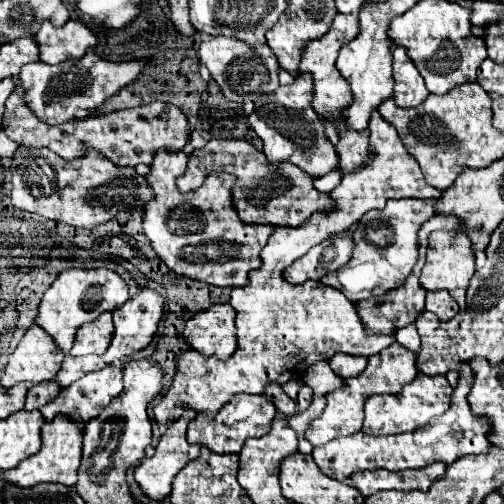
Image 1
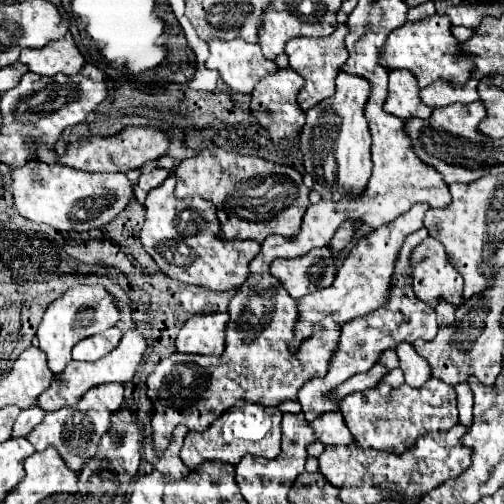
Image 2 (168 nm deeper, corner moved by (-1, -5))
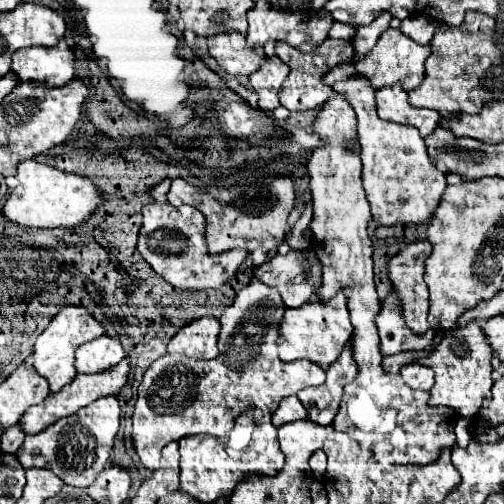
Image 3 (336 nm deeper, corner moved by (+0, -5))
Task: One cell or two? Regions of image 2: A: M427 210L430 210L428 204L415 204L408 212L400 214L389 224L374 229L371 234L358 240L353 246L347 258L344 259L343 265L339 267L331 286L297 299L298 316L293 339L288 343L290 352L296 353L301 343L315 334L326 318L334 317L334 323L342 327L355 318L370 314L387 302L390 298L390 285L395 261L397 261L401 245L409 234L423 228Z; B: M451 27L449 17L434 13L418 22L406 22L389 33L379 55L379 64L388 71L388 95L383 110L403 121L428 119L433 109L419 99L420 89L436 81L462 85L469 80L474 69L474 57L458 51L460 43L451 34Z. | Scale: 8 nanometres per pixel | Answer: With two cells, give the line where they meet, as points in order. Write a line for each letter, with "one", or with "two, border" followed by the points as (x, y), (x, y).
A: one
B: two, border (388, 73), (393, 69), (406, 68), (415, 78), (420, 88)

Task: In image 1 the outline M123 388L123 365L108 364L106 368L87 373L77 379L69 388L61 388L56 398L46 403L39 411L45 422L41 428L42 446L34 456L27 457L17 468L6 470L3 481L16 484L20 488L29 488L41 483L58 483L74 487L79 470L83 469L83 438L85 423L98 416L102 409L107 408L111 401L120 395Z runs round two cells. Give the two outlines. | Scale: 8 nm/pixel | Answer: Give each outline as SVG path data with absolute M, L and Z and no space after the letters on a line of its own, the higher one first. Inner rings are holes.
M108 364L106 368L87 373L84 377L77 379L69 388L61 388L56 398L46 403L39 411L45 420L53 420L55 416L65 415L79 423L87 423L98 416L102 409L107 408L111 401L120 395L123 388L123 365Z
M65 415L55 416L53 420L45 420L41 428L42 446L34 456L27 457L17 468L6 470L3 481L16 484L20 488L29 488L41 483L58 483L74 487L77 482L79 470L83 469L83 438L85 424L71 420Z

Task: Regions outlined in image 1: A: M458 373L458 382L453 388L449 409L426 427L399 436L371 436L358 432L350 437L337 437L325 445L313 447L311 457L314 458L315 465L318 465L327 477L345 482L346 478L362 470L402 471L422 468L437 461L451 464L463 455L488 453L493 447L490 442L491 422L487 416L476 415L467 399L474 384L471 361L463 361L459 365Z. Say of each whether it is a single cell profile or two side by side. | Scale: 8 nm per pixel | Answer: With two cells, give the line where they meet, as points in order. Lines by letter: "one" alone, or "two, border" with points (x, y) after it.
A: one

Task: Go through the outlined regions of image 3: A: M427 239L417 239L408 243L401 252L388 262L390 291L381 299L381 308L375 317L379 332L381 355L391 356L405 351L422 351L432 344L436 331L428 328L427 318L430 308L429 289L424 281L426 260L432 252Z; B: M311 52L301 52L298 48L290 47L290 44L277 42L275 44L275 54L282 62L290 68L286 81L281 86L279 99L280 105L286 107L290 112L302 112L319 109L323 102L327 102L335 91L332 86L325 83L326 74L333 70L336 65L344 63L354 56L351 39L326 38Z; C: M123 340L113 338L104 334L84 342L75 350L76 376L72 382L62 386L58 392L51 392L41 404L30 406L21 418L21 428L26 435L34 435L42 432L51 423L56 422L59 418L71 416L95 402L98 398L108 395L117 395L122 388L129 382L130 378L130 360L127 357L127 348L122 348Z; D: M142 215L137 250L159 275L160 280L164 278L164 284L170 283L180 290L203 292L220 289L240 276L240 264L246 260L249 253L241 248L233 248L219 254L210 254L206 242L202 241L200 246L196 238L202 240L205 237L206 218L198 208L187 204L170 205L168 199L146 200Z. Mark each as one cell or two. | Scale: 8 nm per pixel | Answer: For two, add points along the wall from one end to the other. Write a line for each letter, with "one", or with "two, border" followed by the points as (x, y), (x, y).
A: two, border (391, 287), (394, 288), (401, 300), (405, 323), (415, 333), (422, 333), (428, 328)
B: one
C: two, border (126, 357), (116, 365), (105, 369), (91, 373), (77, 373)
D: one

